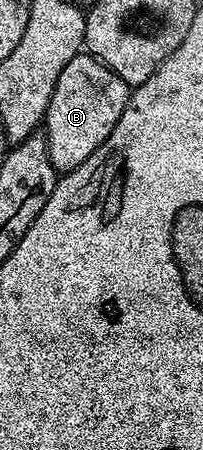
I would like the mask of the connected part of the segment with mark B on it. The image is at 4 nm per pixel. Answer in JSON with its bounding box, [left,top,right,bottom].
[44,54,132,174]

